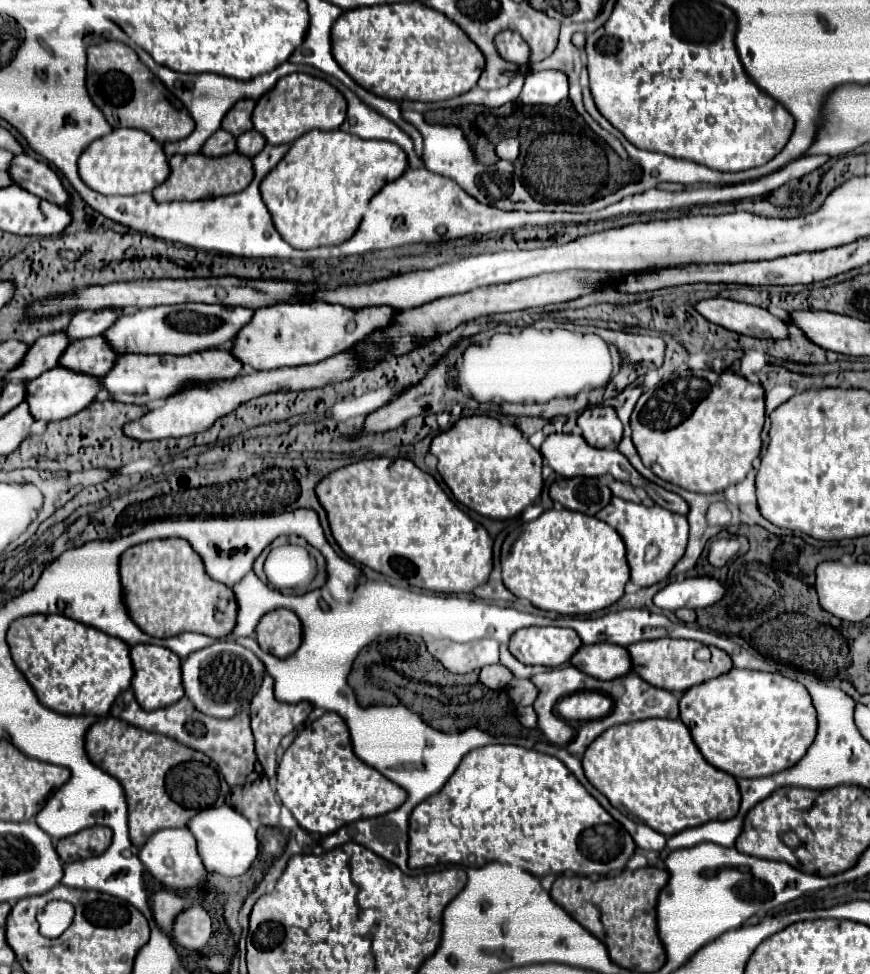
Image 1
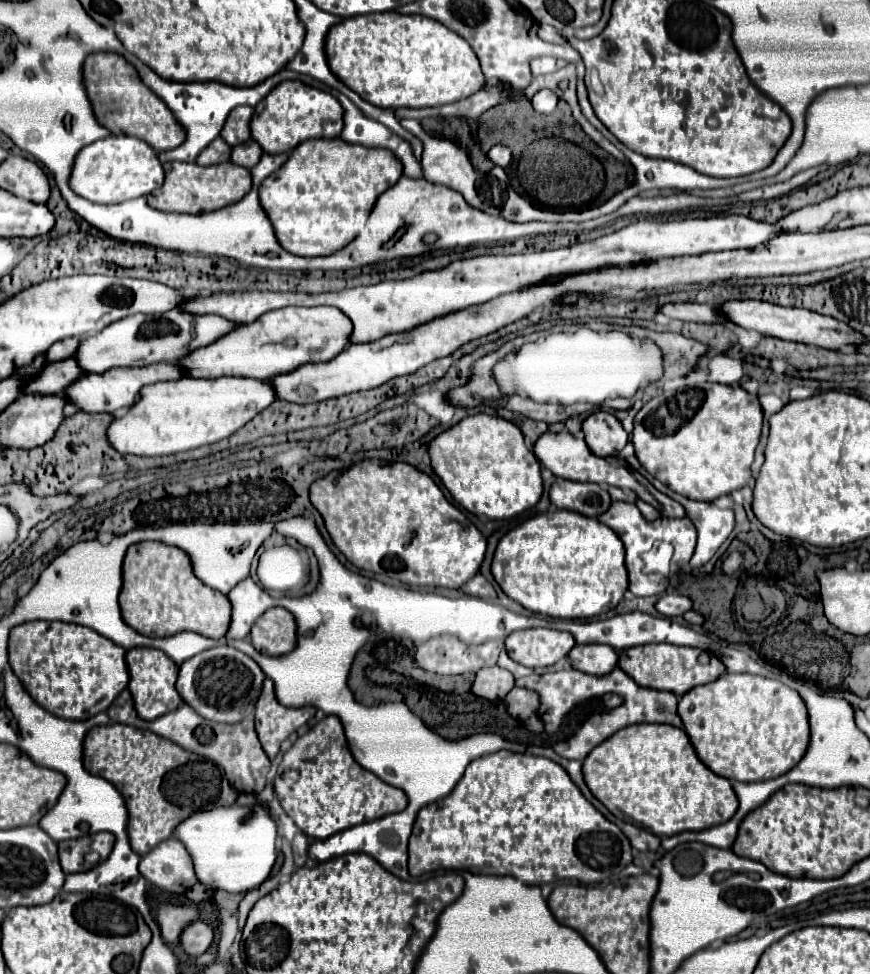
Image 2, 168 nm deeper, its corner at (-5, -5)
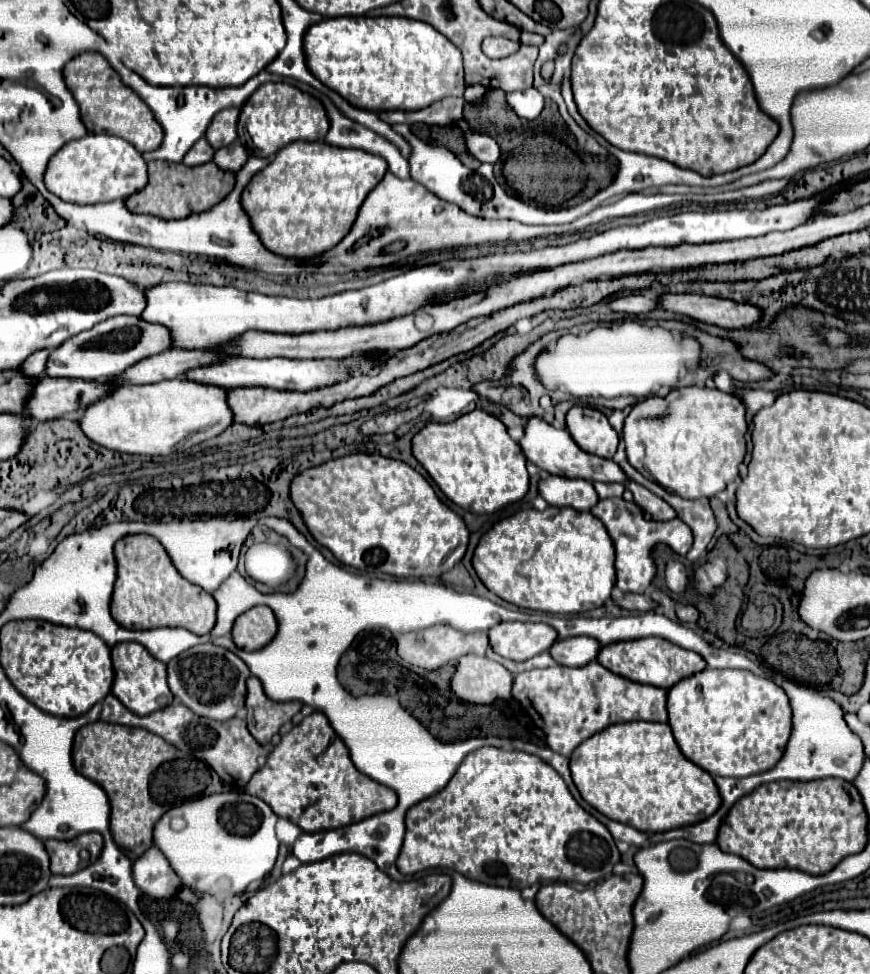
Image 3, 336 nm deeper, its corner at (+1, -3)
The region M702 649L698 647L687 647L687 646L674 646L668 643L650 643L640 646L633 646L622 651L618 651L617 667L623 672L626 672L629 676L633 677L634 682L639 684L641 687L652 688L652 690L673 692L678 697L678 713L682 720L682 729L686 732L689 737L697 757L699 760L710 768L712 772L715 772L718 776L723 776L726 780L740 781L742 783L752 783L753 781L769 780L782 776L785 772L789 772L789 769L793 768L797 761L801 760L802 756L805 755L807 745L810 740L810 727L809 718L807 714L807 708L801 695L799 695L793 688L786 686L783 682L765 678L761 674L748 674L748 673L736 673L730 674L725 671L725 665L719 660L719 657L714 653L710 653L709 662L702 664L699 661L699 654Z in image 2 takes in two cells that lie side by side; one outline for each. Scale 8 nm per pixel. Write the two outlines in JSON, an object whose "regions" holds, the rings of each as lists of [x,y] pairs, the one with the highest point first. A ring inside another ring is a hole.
{"regions":[[[[650,643],[633,646],[618,651],[617,667],[629,676],[641,687],[652,688],[652,690],[673,692],[681,697],[695,686],[702,686],[714,682],[725,673],[725,665],[714,653],[710,653],[709,662],[702,664],[699,654],[702,649],[698,647],[674,646],[668,643]]],[[[725,672],[714,682],[695,686],[678,697],[678,713],[682,729],[689,737],[699,760],[726,780],[752,783],[782,776],[805,755],[810,740],[807,708],[801,695],[783,682],[761,674]]]]}

